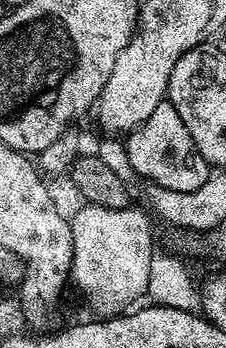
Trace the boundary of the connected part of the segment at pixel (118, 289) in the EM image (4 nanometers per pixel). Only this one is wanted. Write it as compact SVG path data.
M84 205L77 215L71 219L73 234L73 258L71 259L70 277L85 296L92 312L100 319L110 319L122 315L130 309L140 297L147 293L150 263L155 251L153 230L150 220L135 206L126 208L105 208L95 205Z

